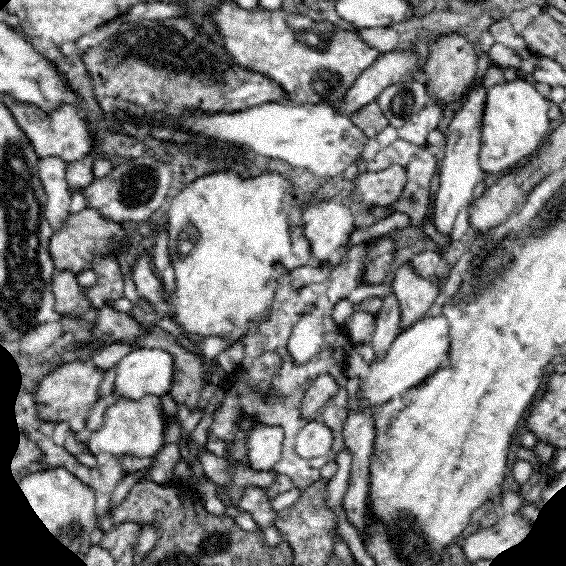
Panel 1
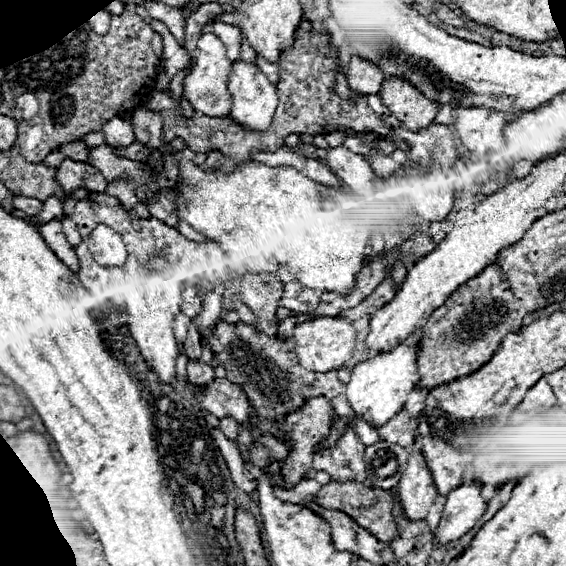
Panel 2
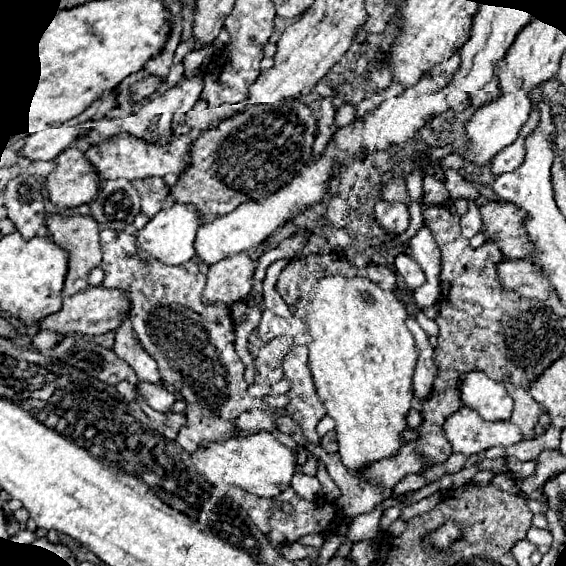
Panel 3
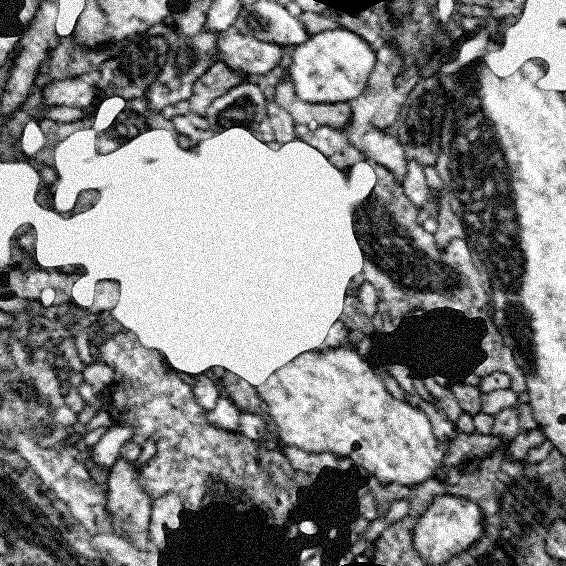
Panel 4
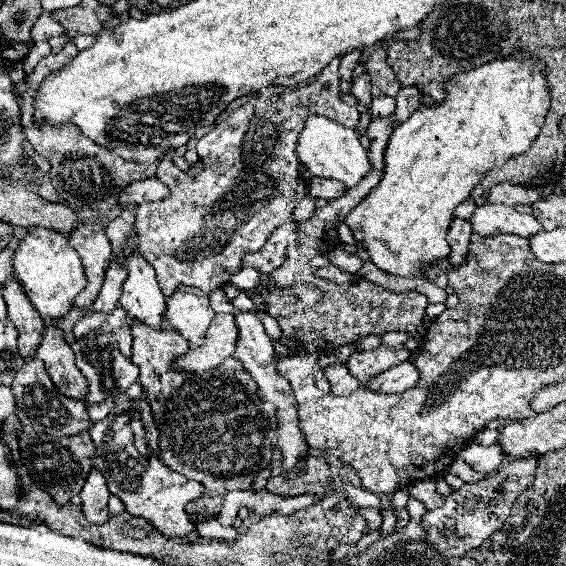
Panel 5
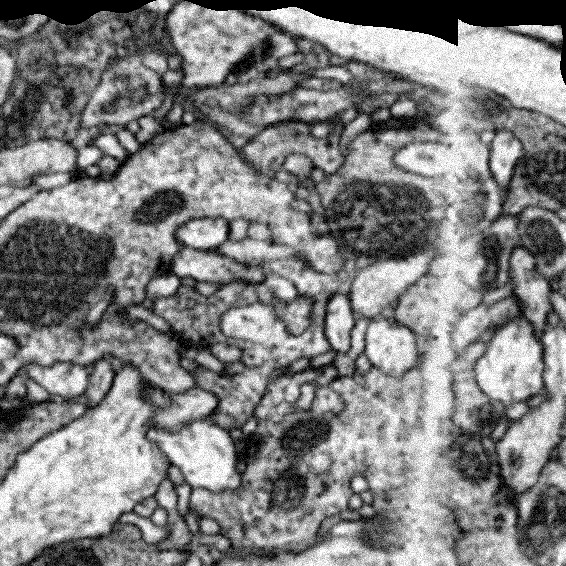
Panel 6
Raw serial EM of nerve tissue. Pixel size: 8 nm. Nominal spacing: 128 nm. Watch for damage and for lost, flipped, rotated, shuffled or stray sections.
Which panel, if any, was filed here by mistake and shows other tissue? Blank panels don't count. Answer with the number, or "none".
none

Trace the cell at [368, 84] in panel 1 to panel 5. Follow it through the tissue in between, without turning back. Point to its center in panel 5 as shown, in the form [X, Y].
[31, 326]

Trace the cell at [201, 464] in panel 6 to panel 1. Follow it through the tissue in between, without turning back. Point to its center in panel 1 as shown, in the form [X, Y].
[418, 352]

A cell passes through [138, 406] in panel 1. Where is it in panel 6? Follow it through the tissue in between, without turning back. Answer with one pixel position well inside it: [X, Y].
[70, 381]

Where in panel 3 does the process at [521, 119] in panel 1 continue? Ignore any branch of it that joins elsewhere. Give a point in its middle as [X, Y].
[27, 277]

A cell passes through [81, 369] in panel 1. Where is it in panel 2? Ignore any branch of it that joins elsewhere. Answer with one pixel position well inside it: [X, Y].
[268, 19]

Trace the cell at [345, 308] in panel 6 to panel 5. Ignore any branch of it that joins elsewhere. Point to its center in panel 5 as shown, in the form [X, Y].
[255, 351]

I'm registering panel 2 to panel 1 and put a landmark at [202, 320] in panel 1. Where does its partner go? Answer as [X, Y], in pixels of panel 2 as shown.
[273, 193]

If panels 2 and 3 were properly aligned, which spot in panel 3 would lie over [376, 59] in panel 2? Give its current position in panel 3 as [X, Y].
[522, 268]

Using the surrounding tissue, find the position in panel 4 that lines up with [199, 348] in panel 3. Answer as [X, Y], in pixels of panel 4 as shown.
[362, 229]

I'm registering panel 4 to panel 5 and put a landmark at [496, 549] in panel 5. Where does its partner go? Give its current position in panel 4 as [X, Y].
[15, 463]

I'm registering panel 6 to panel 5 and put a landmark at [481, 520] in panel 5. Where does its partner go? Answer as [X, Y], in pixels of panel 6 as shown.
[123, 83]

